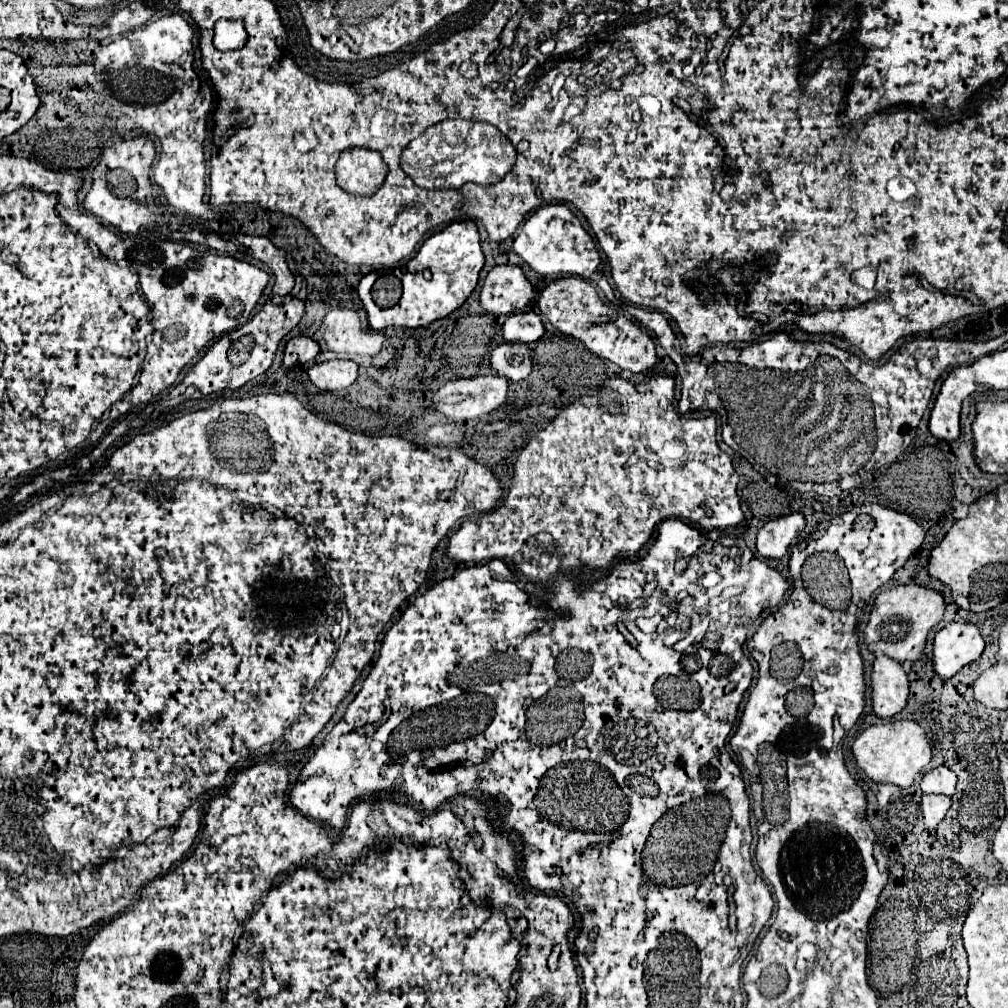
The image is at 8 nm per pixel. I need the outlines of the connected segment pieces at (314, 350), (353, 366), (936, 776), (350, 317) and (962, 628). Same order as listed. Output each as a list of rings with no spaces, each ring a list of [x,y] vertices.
[[[293,337],[287,347],[285,347],[285,359],[283,363],[287,367],[295,367],[295,365],[303,365],[313,361],[319,355],[319,345],[317,341],[313,341],[311,337]]]
[[[331,359],[309,369],[309,379],[319,389],[345,389],[357,379],[359,365],[349,359]]]
[[[939,765],[921,777],[921,791],[951,797],[955,793],[955,783],[957,783],[957,775],[951,769]]]
[[[353,309],[329,311],[321,325],[321,335],[331,351],[355,355],[377,355],[385,341],[381,331],[363,329],[361,319]]]
[[[949,623],[933,639],[933,669],[947,681],[961,667],[977,661],[983,653],[983,639],[973,623]]]

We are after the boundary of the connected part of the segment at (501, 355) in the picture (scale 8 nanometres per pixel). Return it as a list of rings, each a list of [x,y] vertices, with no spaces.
[[[501,343],[491,351],[491,369],[511,381],[521,381],[531,373],[531,355],[525,343]]]

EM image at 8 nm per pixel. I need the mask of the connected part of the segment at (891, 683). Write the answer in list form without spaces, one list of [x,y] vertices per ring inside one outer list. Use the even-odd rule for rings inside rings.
[[[877,655],[871,671],[871,689],[873,713],[881,719],[897,715],[907,705],[909,695],[909,679],[903,665],[885,655]]]

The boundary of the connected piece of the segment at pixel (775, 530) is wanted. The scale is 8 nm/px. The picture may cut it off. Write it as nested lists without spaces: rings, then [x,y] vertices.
[[[791,513],[767,521],[757,533],[757,553],[763,559],[781,559],[803,527],[805,517],[801,513]]]

